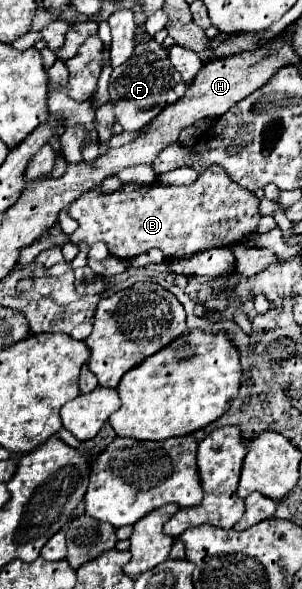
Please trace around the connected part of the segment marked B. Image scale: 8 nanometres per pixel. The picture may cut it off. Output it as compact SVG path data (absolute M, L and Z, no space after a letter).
M211 165L191 185L163 185L153 181L151 185L131 183L127 189L123 185L113 193L91 191L75 199L67 213L79 223L77 231L69 235L73 245L81 247L85 243L91 247L103 241L113 257L125 261L151 247L161 249L167 261L183 261L207 249L231 247L255 233L261 221L255 193L231 181L221 165Z

